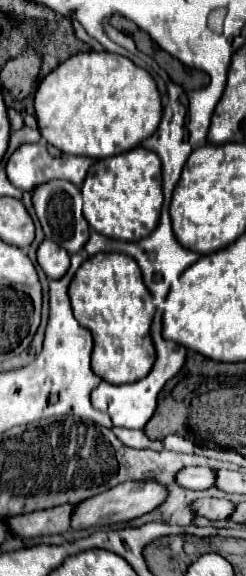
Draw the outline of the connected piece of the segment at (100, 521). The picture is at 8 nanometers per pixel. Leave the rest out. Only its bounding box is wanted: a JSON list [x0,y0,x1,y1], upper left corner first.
[72,481,168,529]

